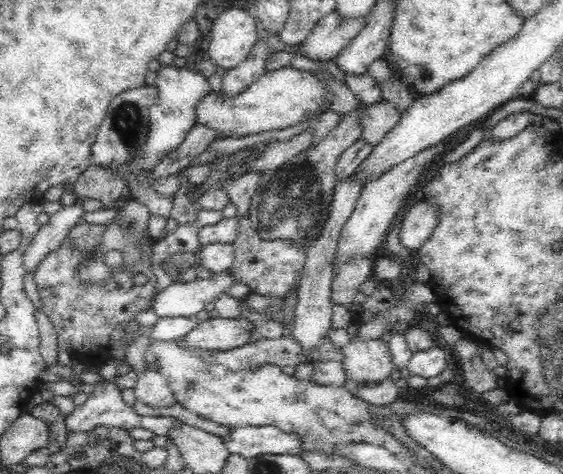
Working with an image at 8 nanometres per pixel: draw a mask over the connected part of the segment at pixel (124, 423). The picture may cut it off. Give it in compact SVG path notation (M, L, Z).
M99 383L95 385L95 391L90 394L89 401L85 401L84 405L75 406L74 411L66 418L66 430L73 432L89 432L89 429L100 427L119 428L123 430L149 429L157 436L165 436L167 431L174 427L177 419L172 416L154 416L137 414L129 405L123 403L122 391L119 391L112 383Z

